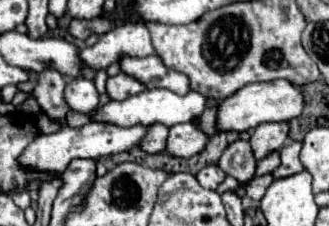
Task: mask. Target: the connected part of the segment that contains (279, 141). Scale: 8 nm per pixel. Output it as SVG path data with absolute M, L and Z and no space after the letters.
M262 123L254 129L250 137L250 145L254 157L260 161L272 151L278 151L288 139L288 123Z

